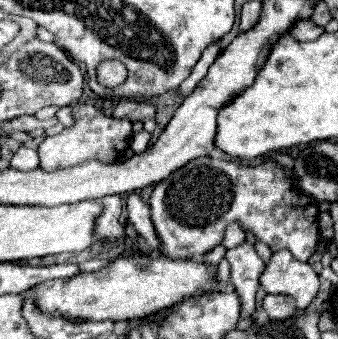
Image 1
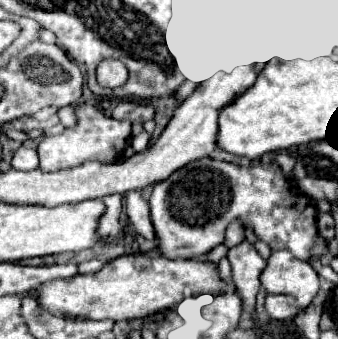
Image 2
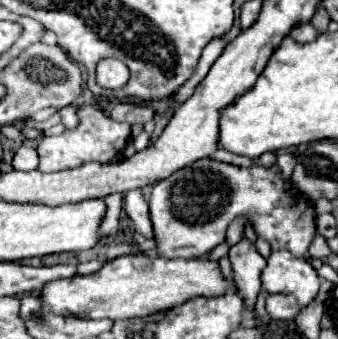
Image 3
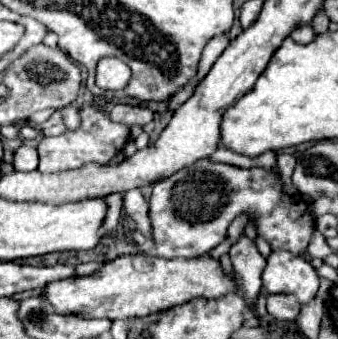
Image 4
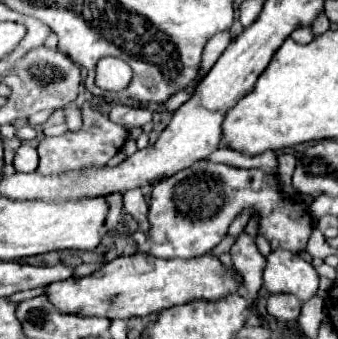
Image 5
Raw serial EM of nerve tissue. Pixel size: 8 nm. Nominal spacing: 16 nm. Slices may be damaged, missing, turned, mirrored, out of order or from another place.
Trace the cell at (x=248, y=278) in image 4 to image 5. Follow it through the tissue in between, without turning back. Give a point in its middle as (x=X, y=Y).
(x=247, y=261)

